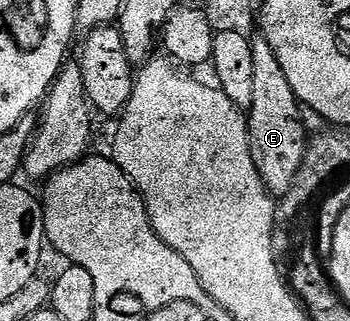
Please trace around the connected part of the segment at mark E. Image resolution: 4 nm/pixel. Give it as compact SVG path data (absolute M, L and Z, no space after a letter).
M260 34L254 35L252 42L251 59L255 75L253 101L247 109L249 149L255 170L259 170L259 178L265 184L265 191L274 198L280 198L293 188L305 161L307 129L301 121L302 105L291 90L291 82L287 82L287 74L283 74L283 66L279 66L275 50L271 50L269 43Z

